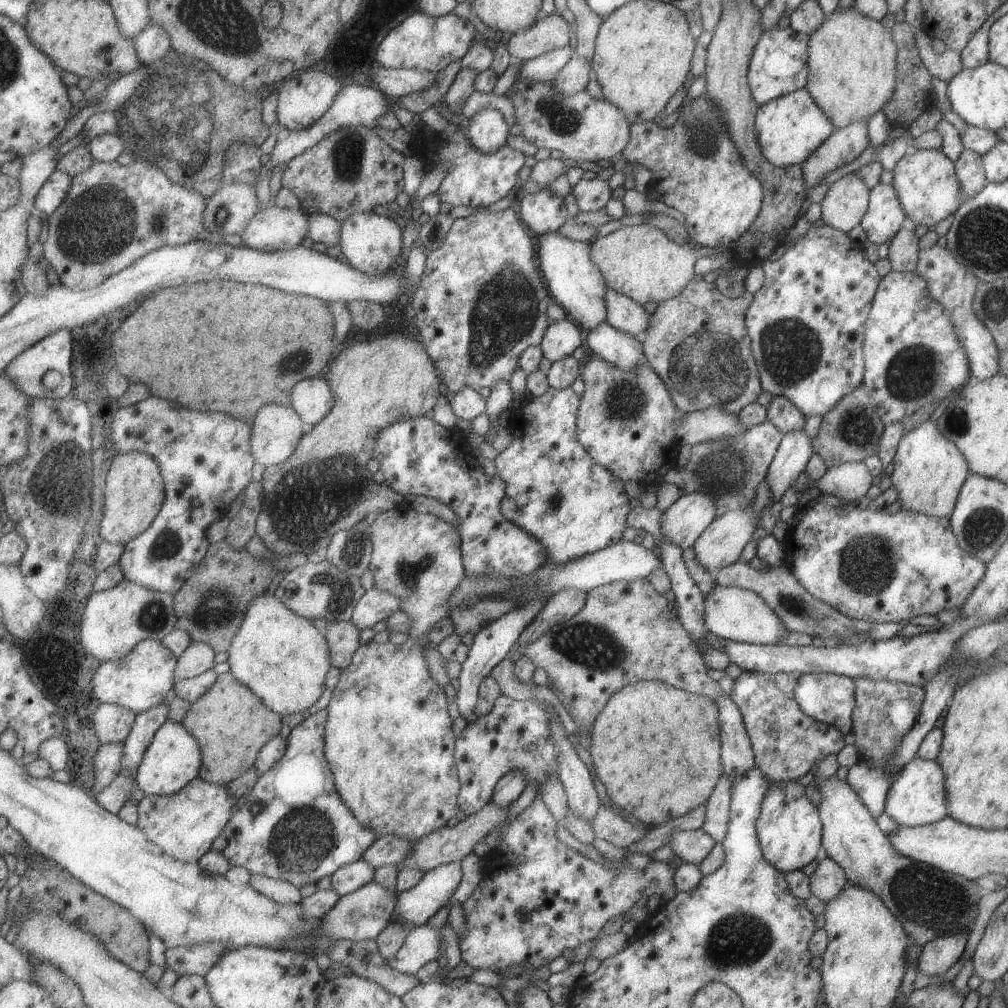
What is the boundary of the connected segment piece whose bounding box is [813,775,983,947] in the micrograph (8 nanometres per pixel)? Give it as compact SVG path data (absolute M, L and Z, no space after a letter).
M834 775L828 780L818 780L817 783L814 780L813 783L821 793L817 807L823 824L823 850L844 869L850 884L866 888L874 892L878 898L882 898L886 908L892 911L894 918L904 927L904 932L910 937L911 942L923 947L940 936L960 934L960 932L970 934L974 930L974 922L980 912L980 898L983 895L976 882L928 864L917 863L900 852L896 852L888 840L888 835L880 830L877 820L845 780L838 780Z

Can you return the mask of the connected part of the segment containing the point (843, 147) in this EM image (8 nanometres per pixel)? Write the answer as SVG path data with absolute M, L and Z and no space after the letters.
M852 122L835 130L802 164L806 190L821 185L826 174L854 162L869 145L866 122Z

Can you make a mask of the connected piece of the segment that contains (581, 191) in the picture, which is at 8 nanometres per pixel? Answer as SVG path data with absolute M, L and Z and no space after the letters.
M596 177L592 180L580 179L580 182L573 188L573 194L576 196L579 204L579 210L582 212L596 212L608 204L612 198L613 190L609 182Z

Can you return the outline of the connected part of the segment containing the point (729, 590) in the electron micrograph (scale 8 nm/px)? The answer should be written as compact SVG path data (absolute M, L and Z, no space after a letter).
M720 586L705 597L705 626L724 640L753 645L776 645L788 637L789 631L766 601L752 590L736 586Z

